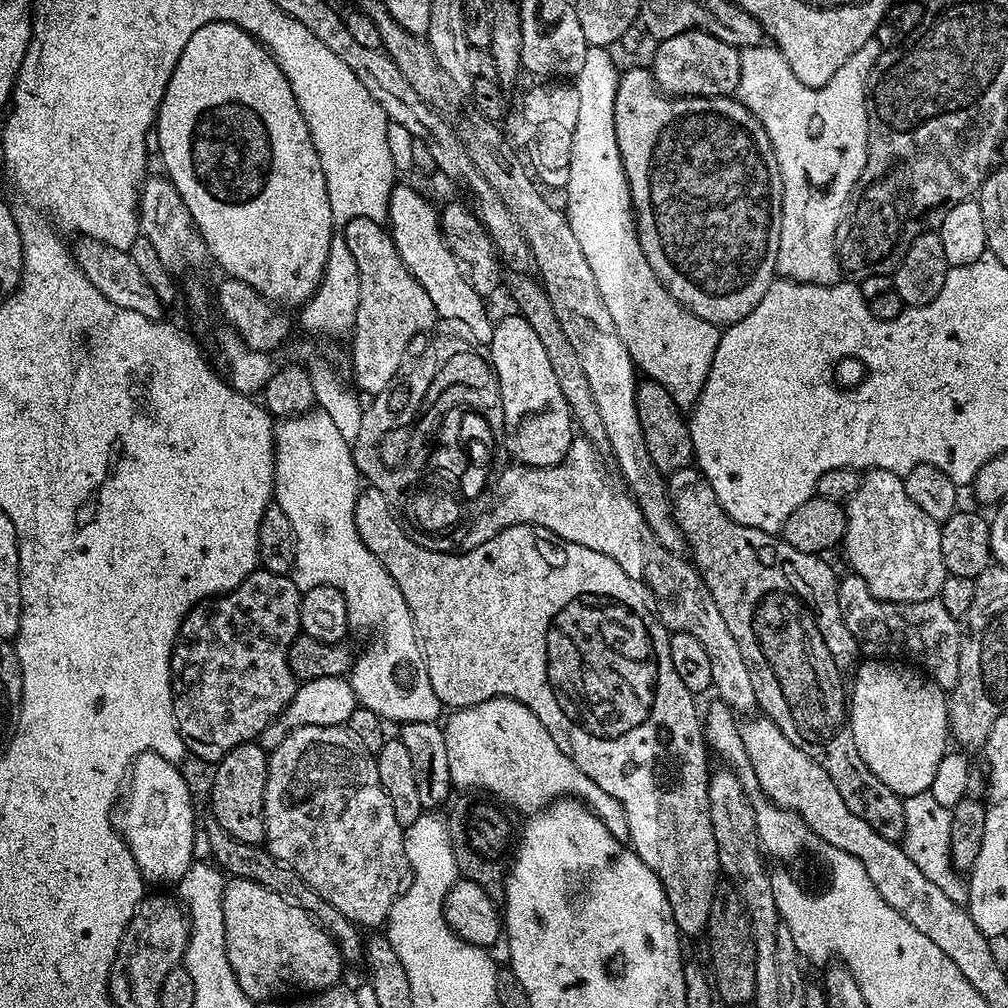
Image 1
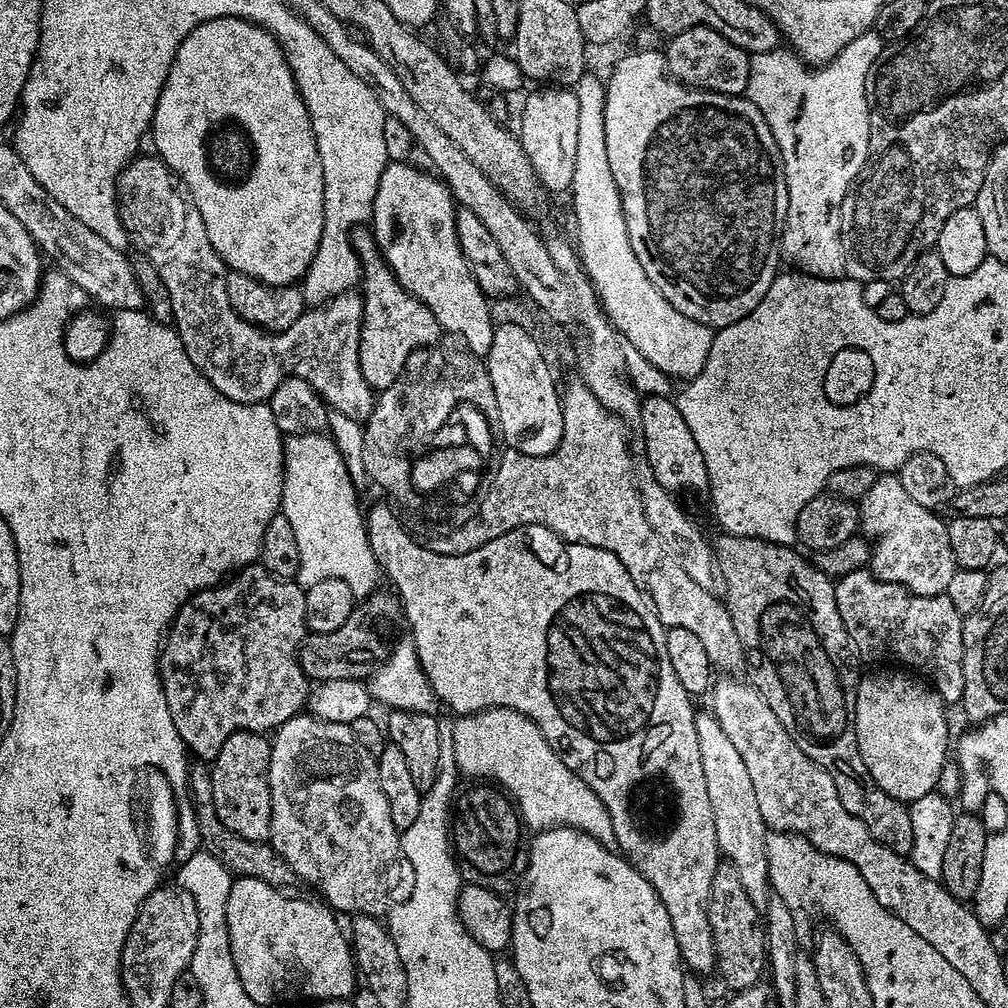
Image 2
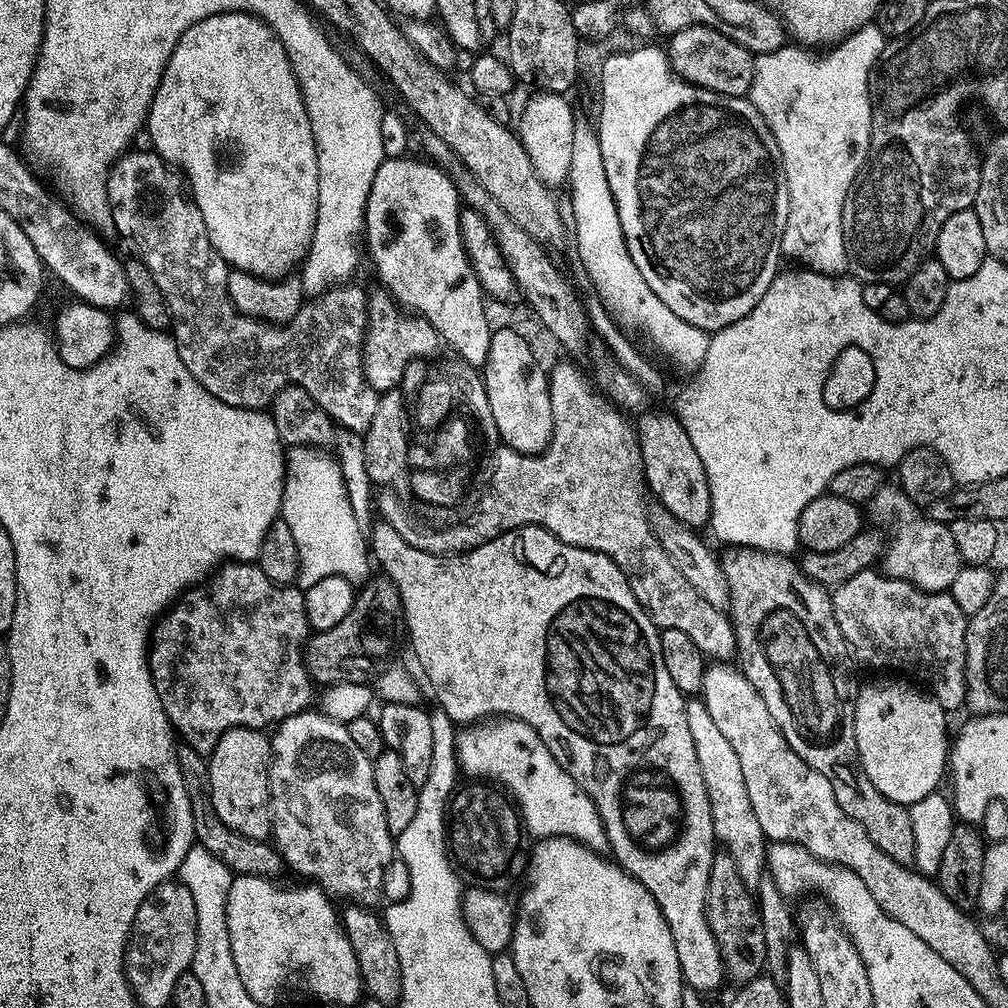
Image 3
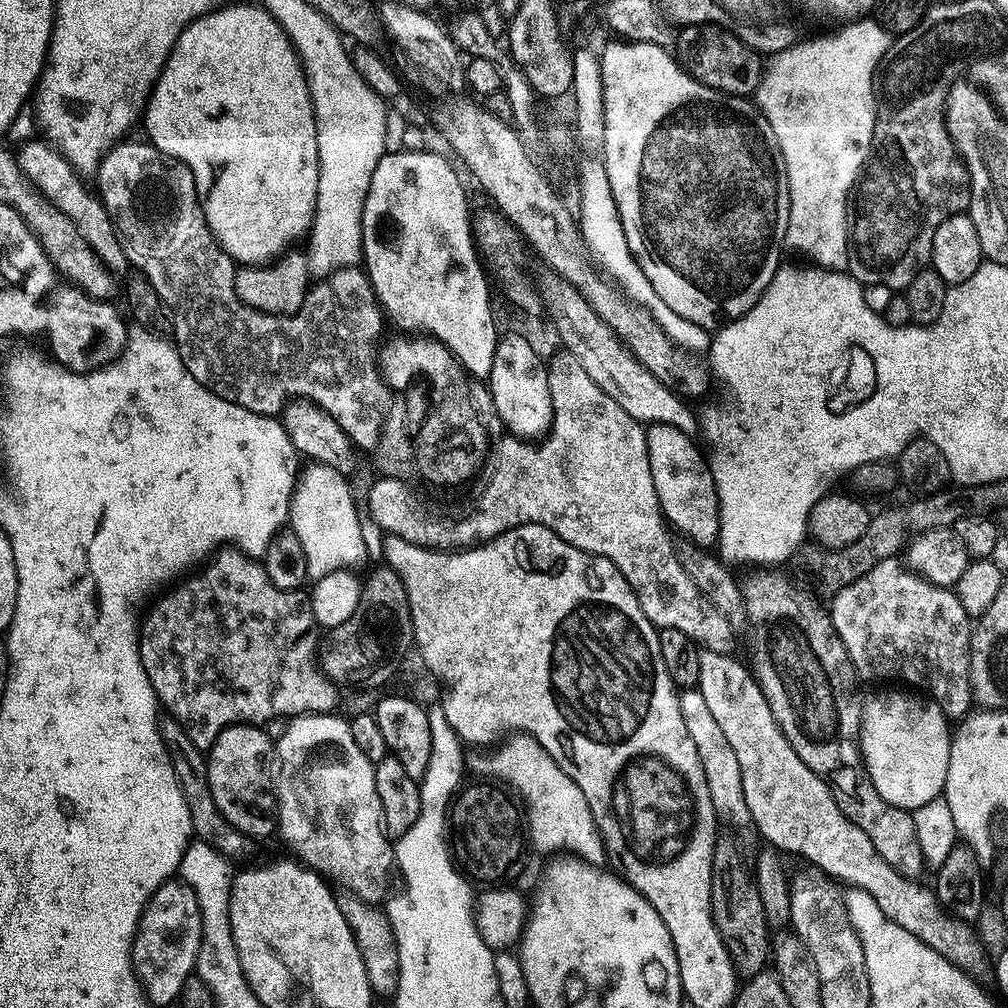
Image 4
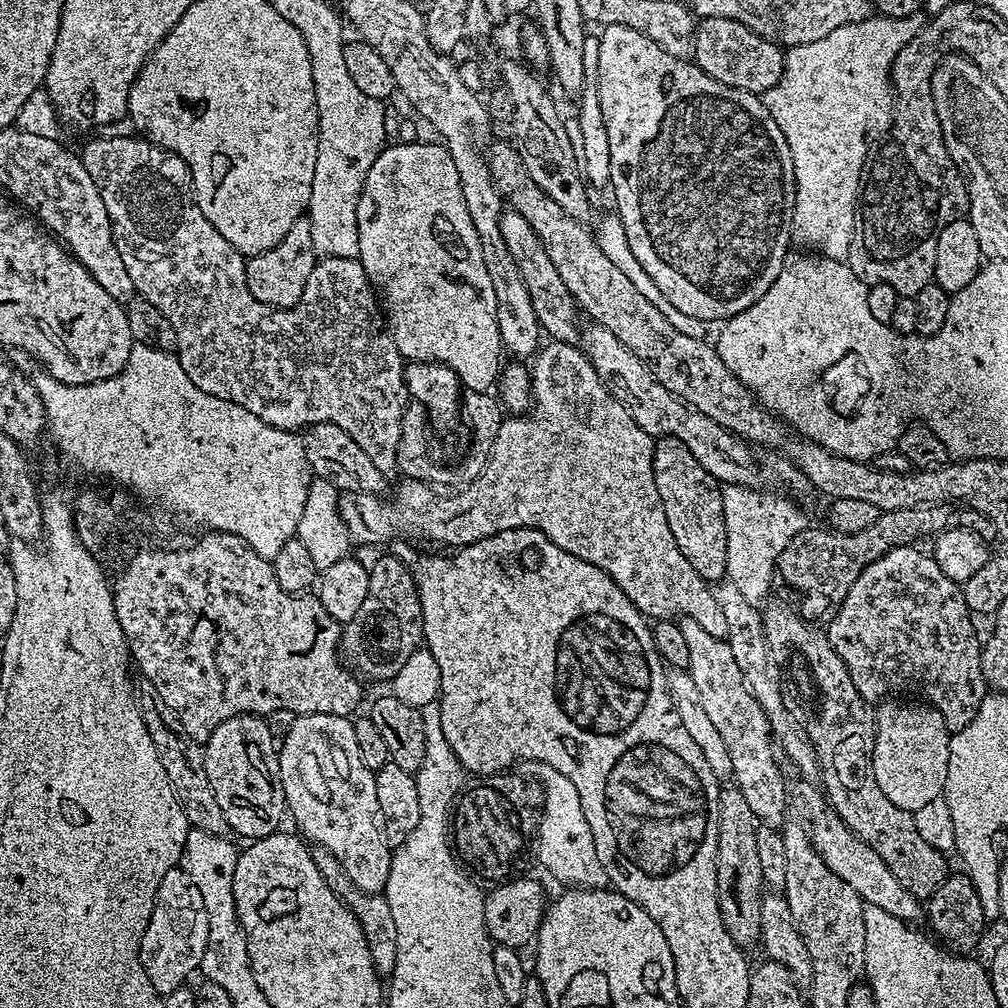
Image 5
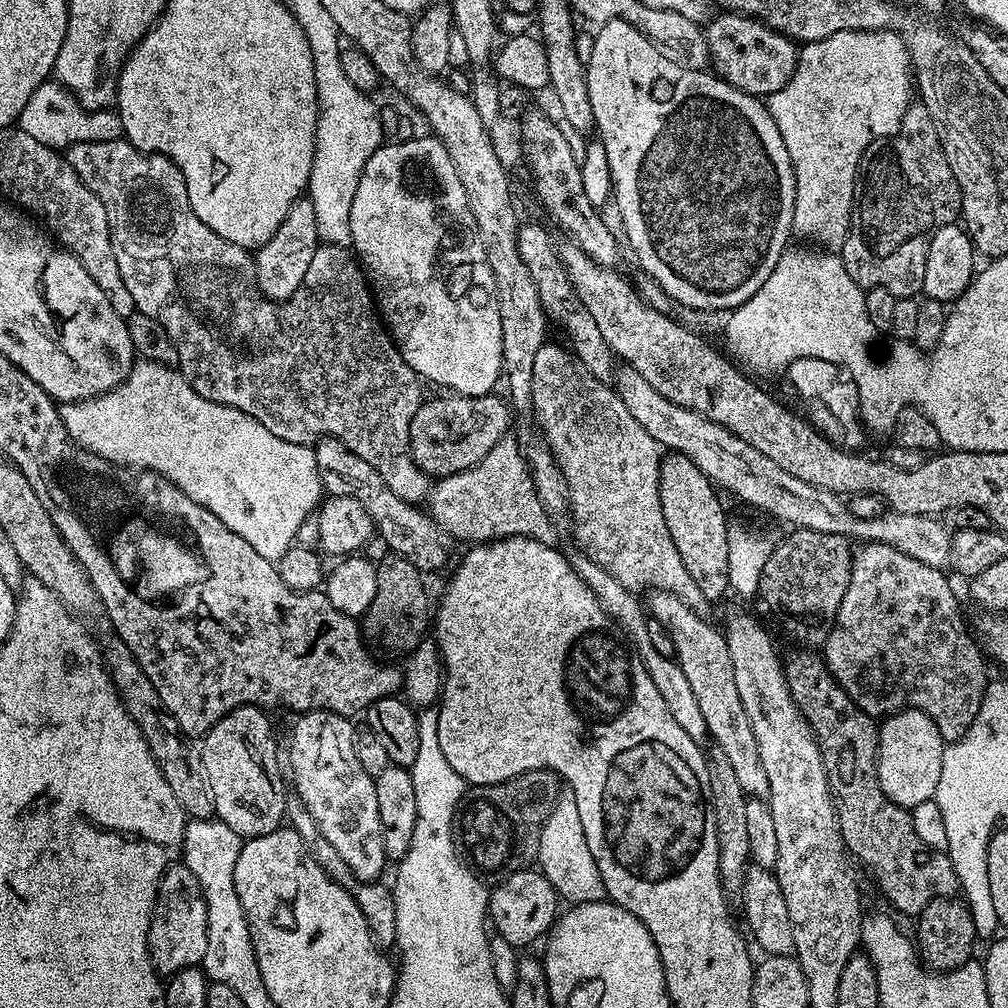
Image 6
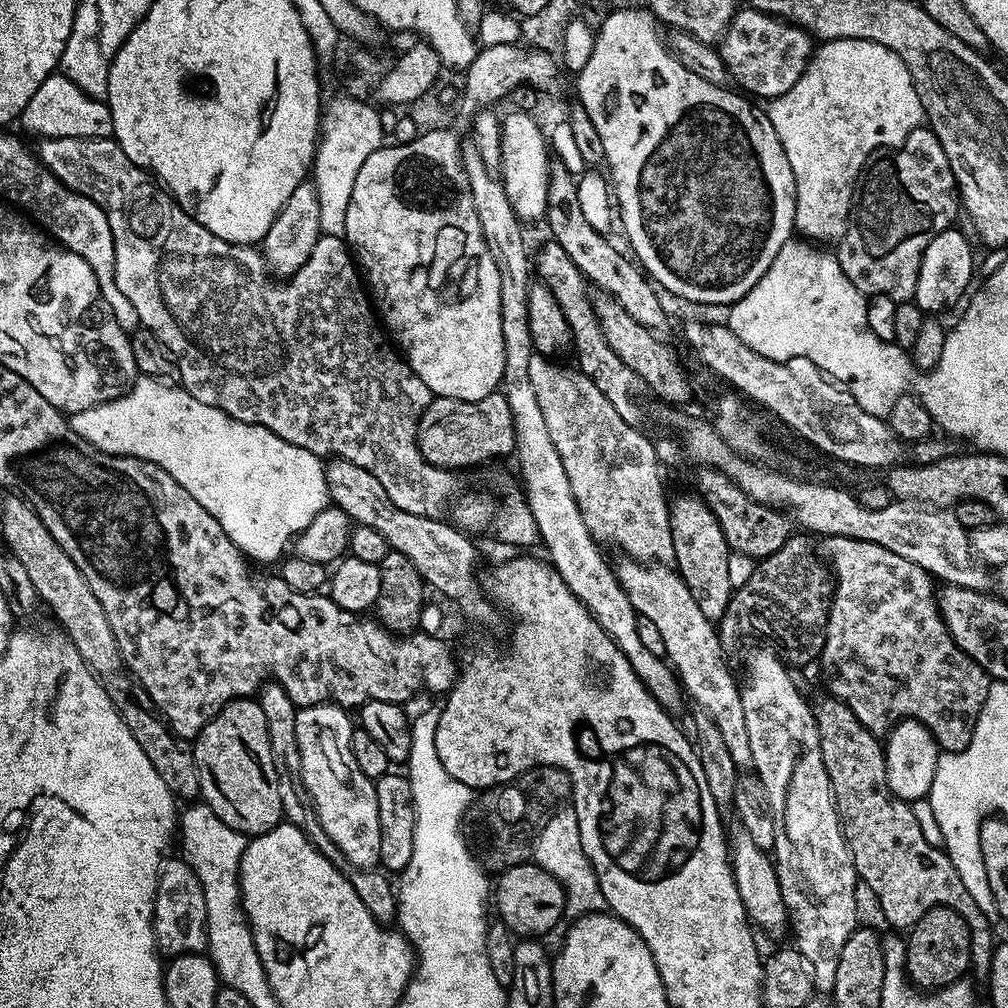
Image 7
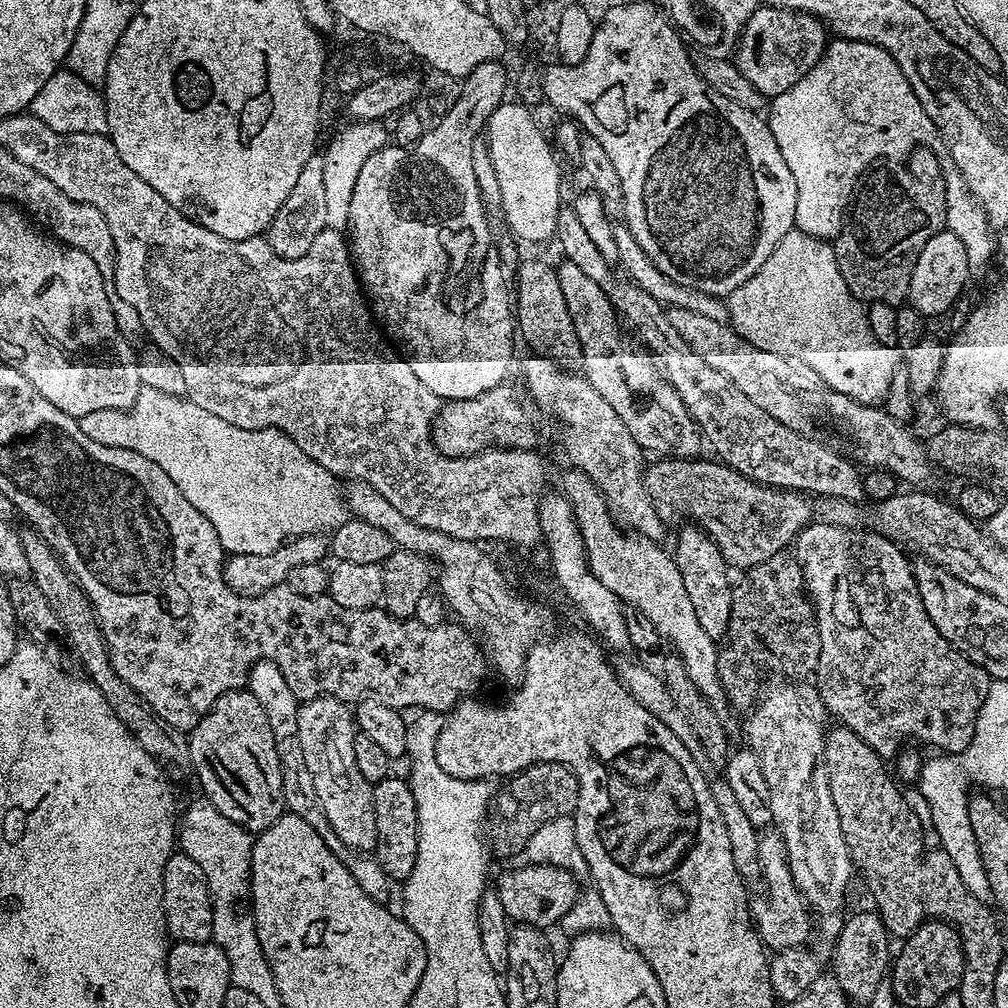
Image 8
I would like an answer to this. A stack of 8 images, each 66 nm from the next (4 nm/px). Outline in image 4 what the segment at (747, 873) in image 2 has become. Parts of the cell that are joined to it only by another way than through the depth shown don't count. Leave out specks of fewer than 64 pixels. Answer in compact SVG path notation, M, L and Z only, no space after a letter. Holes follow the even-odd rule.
M685 687L679 693L679 698L682 722L686 722L686 734L694 742L694 750L698 750L698 762L702 766L702 774L706 774L706 786L710 789L710 802L716 807L717 813L743 813L746 809L746 798L742 794L742 770L738 767L738 758L734 755L734 749L730 747L730 741L726 739L726 734L722 734L722 729L718 727L714 714L710 714L710 706L706 706L706 698L702 698L699 687Z

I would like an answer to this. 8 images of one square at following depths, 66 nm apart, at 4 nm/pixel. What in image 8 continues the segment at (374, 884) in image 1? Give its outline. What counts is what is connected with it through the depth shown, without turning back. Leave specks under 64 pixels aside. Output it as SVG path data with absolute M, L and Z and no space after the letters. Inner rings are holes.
M322 696L300 705L298 714L298 738L302 742L302 754L312 775L318 802L338 838L355 852L371 853L376 846L376 823L372 785L362 778L354 763L354 712L343 700Z

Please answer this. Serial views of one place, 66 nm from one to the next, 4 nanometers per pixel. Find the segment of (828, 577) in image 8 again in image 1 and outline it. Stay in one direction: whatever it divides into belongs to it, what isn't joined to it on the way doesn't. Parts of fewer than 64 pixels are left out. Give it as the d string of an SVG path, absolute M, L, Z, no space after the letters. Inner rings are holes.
M855 574L841 579L838 584L838 606L856 639L856 647L868 658L900 658L900 655L913 656L921 660L923 671L945 690L955 688L960 680L960 646L962 624L957 617L942 606L940 599L913 599L911 602L893 602L872 593L871 584L862 582Z

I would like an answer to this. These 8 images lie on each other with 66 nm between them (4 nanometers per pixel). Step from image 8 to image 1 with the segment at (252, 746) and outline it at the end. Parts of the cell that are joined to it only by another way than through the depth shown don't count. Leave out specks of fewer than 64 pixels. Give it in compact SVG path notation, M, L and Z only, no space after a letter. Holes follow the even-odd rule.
M249 742L234 746L215 765L216 773L212 776L212 813L211 819L217 820L236 840L241 840L247 844L265 843L264 834L264 795L266 794L266 778L268 777L268 757L269 753L263 750L259 743Z

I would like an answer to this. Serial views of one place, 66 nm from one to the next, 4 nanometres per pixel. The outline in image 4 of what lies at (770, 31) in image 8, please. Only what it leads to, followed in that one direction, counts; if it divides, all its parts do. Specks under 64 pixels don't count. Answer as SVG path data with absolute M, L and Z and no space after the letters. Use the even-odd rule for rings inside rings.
M713 23L681 27L674 52L684 71L698 82L728 96L751 97L760 85L760 77L763 76L766 67L761 53L746 46L746 42L742 42L732 32Z

